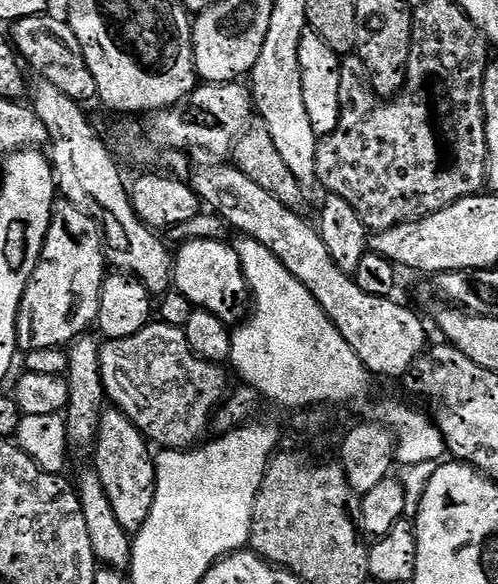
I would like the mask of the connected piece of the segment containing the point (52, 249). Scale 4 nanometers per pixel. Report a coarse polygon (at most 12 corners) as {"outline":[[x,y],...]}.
{"outline":[[56,201],[19,309],[19,348],[96,325],[103,231]]}

